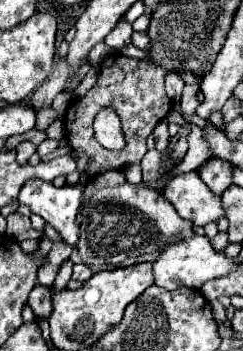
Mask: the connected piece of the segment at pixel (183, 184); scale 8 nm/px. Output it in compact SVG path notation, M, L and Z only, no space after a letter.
M187 172L171 178L163 196L173 204L183 220L193 224L193 228L203 228L205 224L217 222L225 216L221 196L213 194L201 182L201 178L197 178L197 172Z

